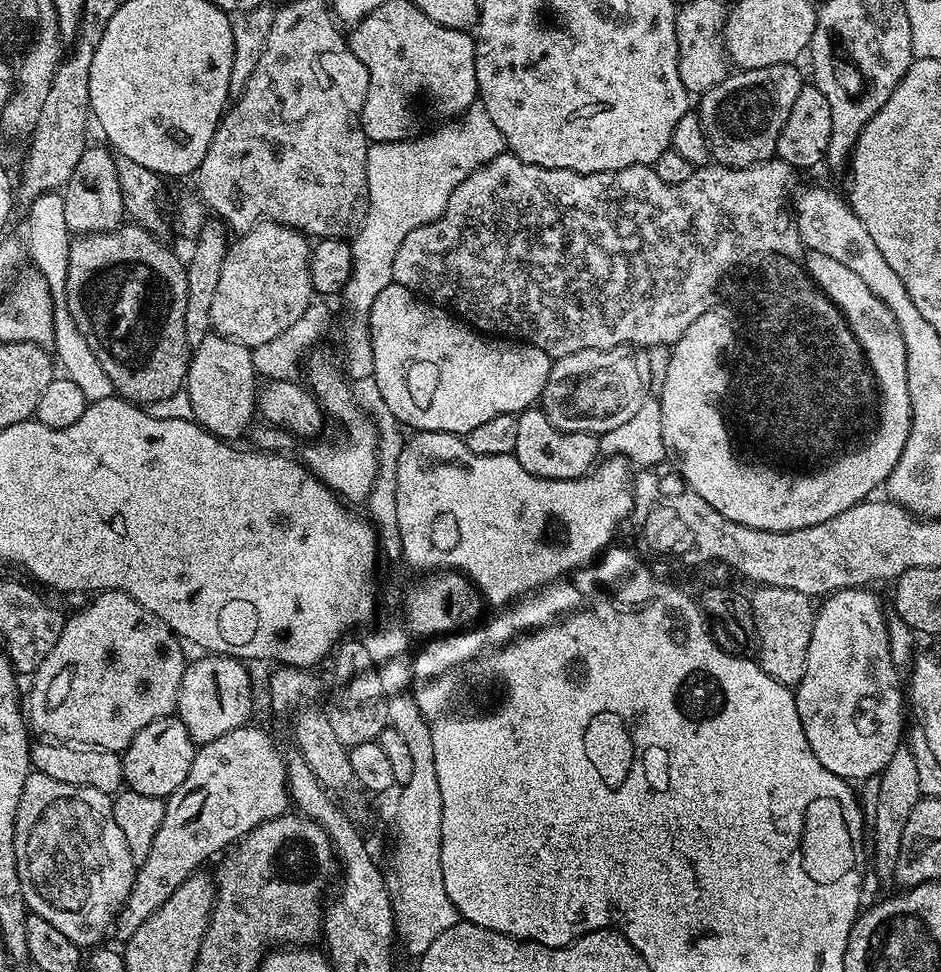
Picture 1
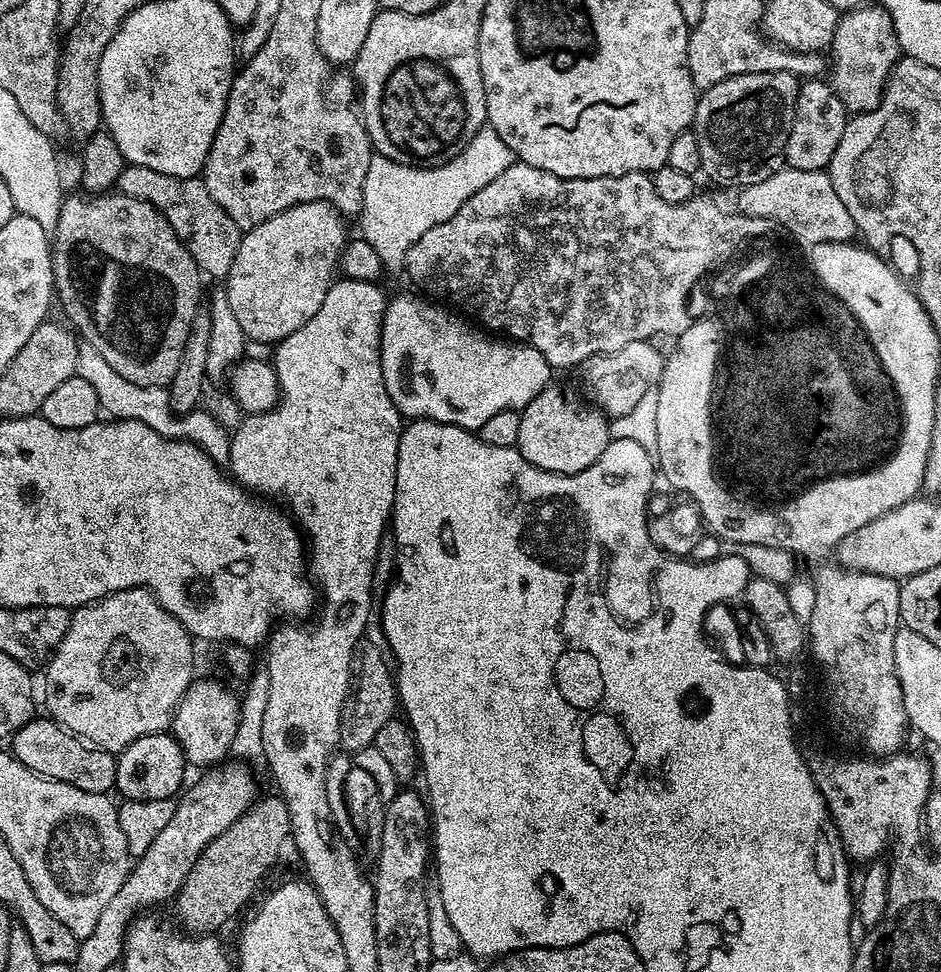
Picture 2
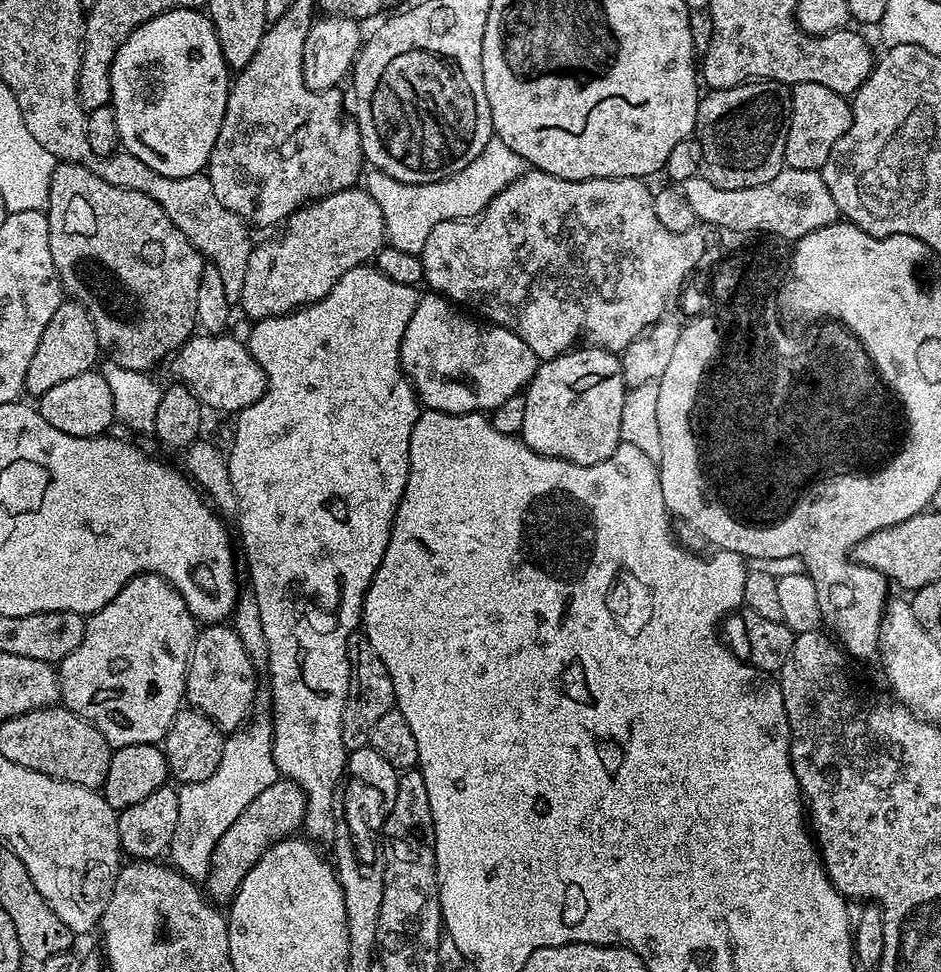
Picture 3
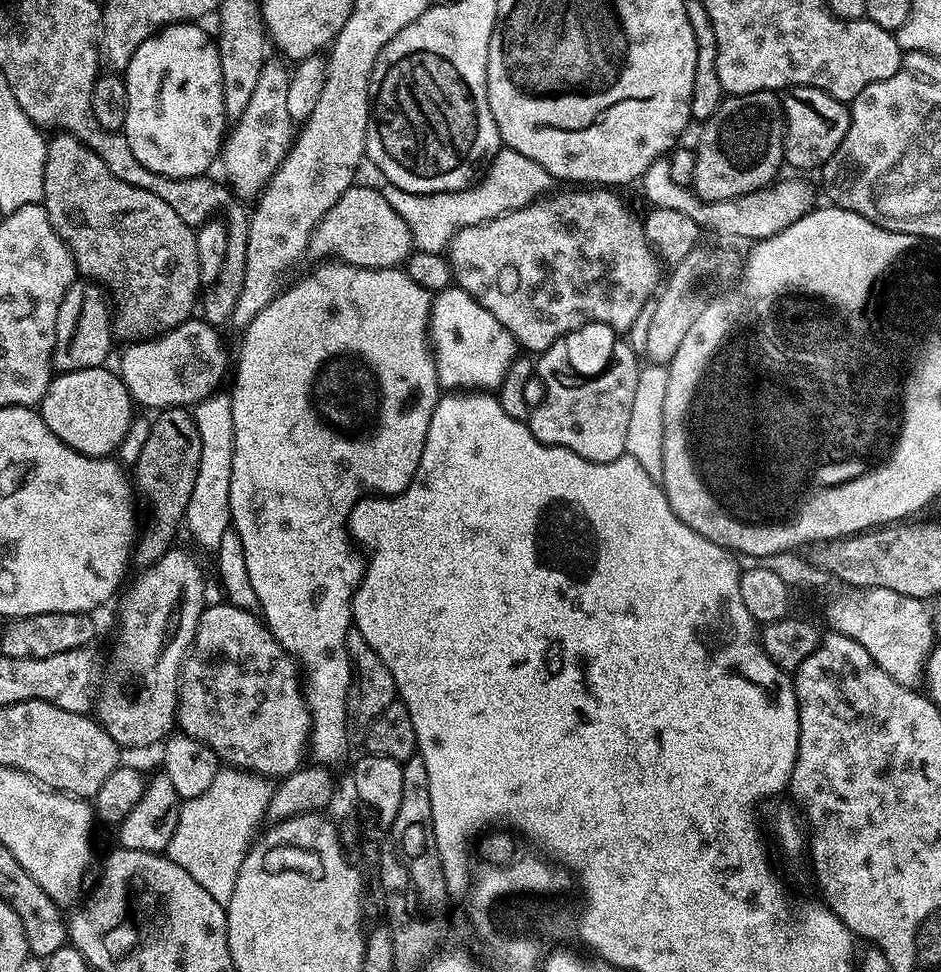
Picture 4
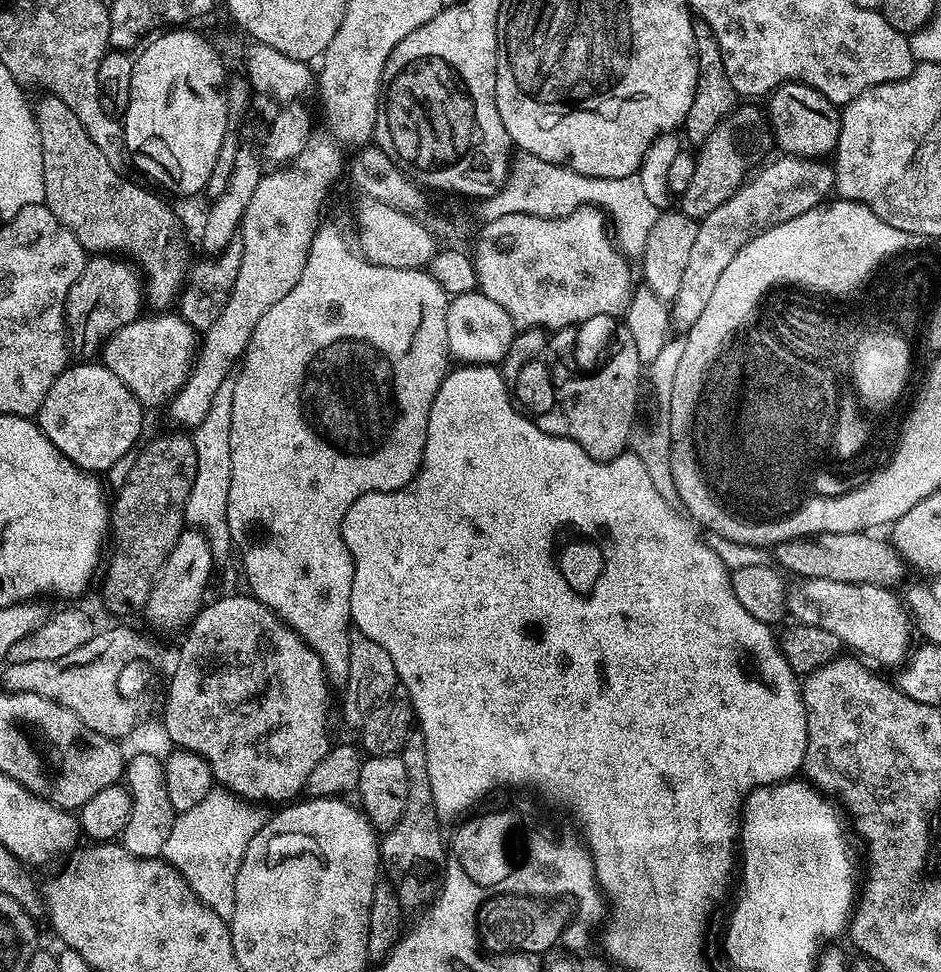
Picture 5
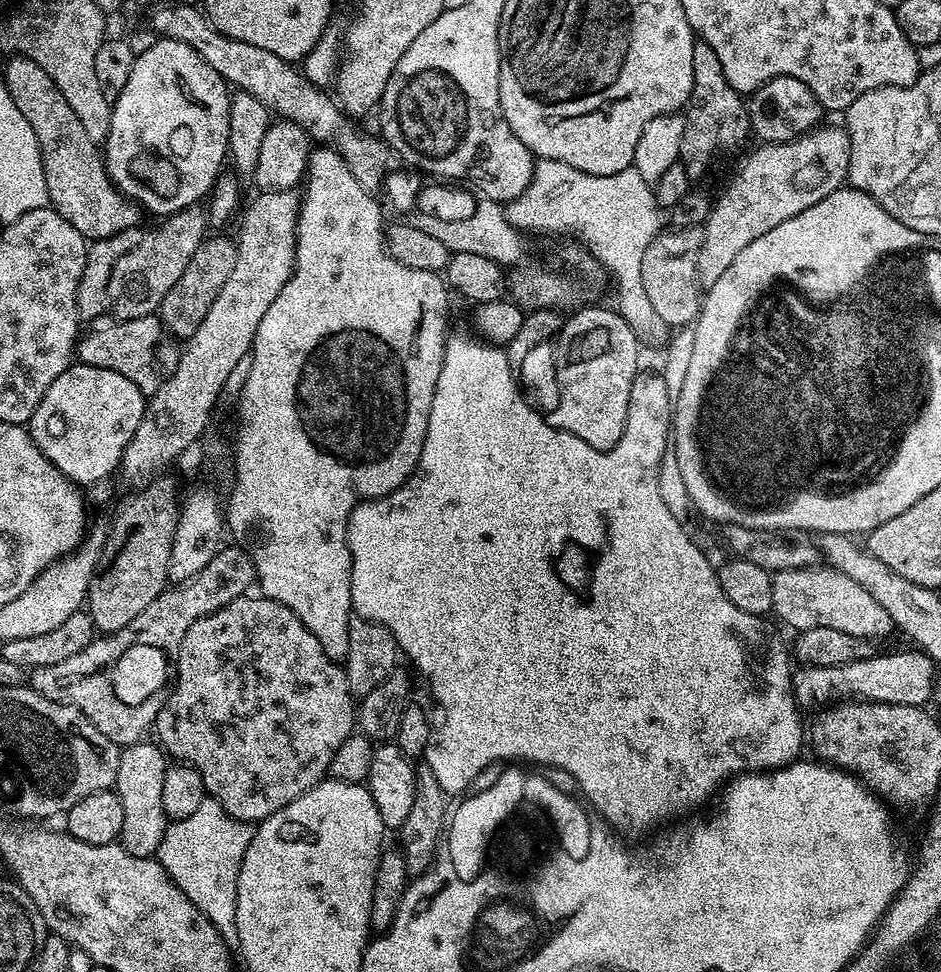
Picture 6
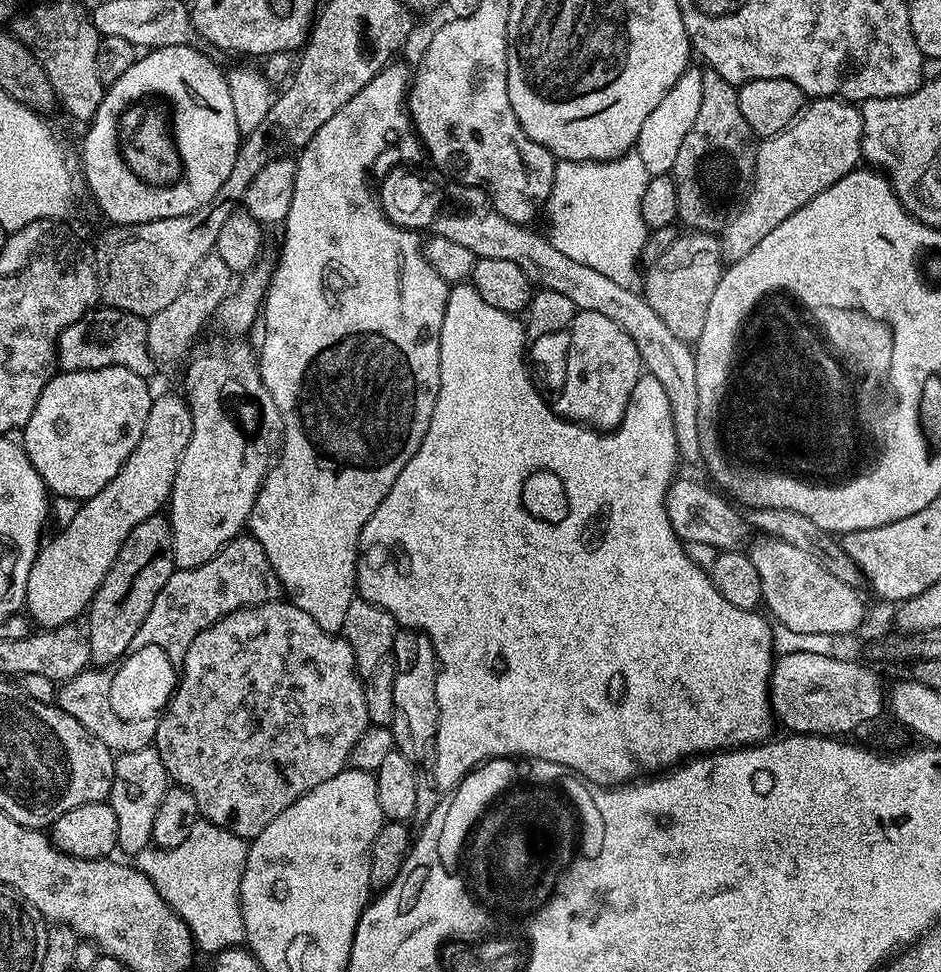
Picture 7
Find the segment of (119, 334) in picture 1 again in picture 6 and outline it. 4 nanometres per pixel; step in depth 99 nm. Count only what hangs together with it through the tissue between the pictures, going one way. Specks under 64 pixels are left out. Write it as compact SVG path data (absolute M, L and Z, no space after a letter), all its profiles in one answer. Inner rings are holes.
M12 54L5 60L8 61L4 64L2 79L6 82L10 98L14 98L14 106L22 110L26 122L30 122L30 130L34 130L38 138L49 205L88 242L105 240L116 232L137 227L142 215L139 203L117 190L104 166L101 149L92 141L90 134L86 134L82 122L78 122L78 114L70 110L70 102L62 98L62 90L54 86L54 78L25 56Z

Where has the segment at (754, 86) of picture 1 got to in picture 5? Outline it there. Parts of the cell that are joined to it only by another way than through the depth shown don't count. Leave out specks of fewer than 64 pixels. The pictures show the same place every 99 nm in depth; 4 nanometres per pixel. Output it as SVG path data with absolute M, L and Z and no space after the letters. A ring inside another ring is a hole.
M740 102L731 114L722 118L714 130L699 145L700 152L695 153L696 165L690 186L679 193L679 211L693 218L702 218L722 202L726 202L739 190L750 174L755 173L769 159L768 151L773 151L774 137L772 126L768 122L765 109L756 102ZM768 156L768 157L767 157Z

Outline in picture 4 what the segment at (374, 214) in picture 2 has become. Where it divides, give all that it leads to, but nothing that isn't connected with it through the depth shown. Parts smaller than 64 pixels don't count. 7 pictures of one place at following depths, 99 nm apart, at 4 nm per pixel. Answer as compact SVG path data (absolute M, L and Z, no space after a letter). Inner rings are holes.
M507 146L501 147L487 168L488 173L485 176L483 173L471 186L457 192L410 194L406 190L398 190L398 186L393 184L383 185L386 202L390 202L390 206L398 210L402 222L406 222L415 251L443 253L447 249L448 241L459 228L485 224L494 218L505 216L507 212L525 208L547 193L551 189L548 187L554 184L553 176L542 166L538 166L538 162Z

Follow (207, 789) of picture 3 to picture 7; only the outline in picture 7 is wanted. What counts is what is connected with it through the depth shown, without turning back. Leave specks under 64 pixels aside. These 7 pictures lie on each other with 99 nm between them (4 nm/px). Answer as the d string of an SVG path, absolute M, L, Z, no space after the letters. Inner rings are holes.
M201 818L190 830L190 838L186 838L186 842L181 842L173 848L149 846L135 853L134 866L139 872L146 874L146 878L150 878L150 882L154 884L154 890L158 890L158 894L162 894L162 898L171 906L174 914L178 914L178 918L186 922L192 935L192 943L199 951L201 948L204 952L215 954L244 944L240 887L242 874L246 870L248 846L249 841L243 840L238 834L219 828L209 820Z

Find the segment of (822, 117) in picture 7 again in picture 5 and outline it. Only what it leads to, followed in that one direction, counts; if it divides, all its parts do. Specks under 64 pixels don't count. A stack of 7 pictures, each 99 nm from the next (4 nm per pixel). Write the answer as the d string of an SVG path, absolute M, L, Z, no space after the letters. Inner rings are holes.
M787 154L779 158L781 160L765 163L755 175L744 181L733 196L722 202L718 210L706 214L697 223L690 259L686 261L678 292L670 302L670 324L675 331L676 328L680 331L677 333L687 333L688 328L698 322L698 314L702 314L715 284L722 278L722 270L730 266L730 258L734 258L740 247L755 233L773 218L782 221L801 216L806 214L806 210L816 208L829 199L834 188L831 163Z

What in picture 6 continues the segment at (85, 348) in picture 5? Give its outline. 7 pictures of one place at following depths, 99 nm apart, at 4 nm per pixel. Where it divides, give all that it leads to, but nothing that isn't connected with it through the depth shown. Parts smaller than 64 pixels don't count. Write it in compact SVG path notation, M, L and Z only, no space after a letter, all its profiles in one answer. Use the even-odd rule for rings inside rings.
M200 206L184 208L173 212L171 216L161 219L157 228L137 226L116 232L105 240L93 240L88 244L86 266L76 291L76 309L80 312L81 321L96 320L99 316L112 316L117 321L142 318L153 315L159 309L162 298L182 278L182 270L190 266L190 258L197 256L198 246L205 239L204 228L209 227L205 209Z

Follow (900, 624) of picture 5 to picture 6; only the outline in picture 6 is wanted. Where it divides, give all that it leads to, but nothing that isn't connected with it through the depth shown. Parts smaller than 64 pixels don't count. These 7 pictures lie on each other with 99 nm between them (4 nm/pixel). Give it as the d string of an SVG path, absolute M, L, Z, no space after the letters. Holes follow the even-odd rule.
M831 566L782 570L772 577L774 602L772 612L784 624L795 630L830 626L830 630L842 630L851 636L867 640L883 641L883 636L894 632L890 614L878 606L873 595L868 594L854 578L837 572Z

